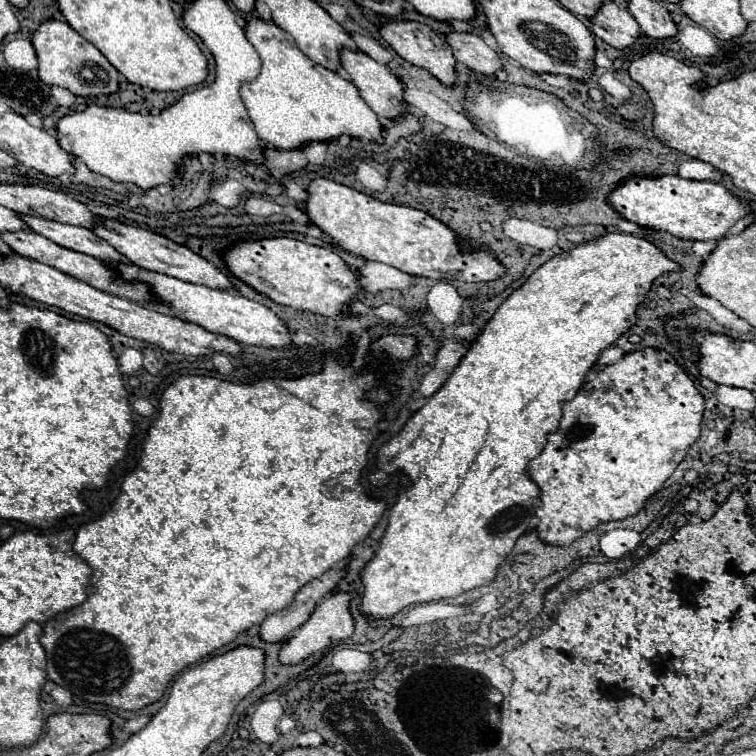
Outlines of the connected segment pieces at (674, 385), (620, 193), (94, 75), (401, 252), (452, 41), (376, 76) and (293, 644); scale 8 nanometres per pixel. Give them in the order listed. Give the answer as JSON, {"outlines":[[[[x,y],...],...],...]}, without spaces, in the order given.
{"outlines":[[[[643,347],[639,351],[633,351],[633,353],[627,353],[623,359],[619,359],[617,363],[613,365],[607,365],[607,367],[601,367],[593,377],[591,381],[587,381],[579,393],[571,399],[571,401],[565,401],[563,403],[563,417],[561,417],[561,423],[559,423],[559,429],[549,435],[549,441],[543,449],[543,453],[533,459],[529,463],[529,475],[531,479],[539,485],[541,489],[541,507],[535,509],[535,515],[539,517],[539,525],[537,525],[537,531],[539,531],[539,537],[545,541],[545,543],[551,543],[551,545],[571,545],[573,541],[577,541],[583,533],[587,533],[589,529],[597,527],[599,523],[605,523],[605,521],[617,521],[617,519],[627,519],[627,517],[633,517],[637,515],[645,501],[655,495],[657,491],[661,491],[663,483],[671,477],[671,473],[677,469],[677,465],[685,459],[687,451],[691,449],[691,445],[699,439],[701,435],[701,421],[703,421],[703,411],[705,411],[705,397],[699,393],[695,381],[687,375],[687,371],[683,369],[681,363],[677,363],[677,359],[665,351],[665,349],[655,349],[655,347]]],[[[629,175],[617,183],[607,195],[607,203],[615,213],[643,227],[663,229],[681,239],[719,239],[729,227],[749,213],[747,201],[739,199],[723,185],[713,181],[693,181],[679,175]]],[[[49,19],[39,25],[31,39],[37,59],[39,59],[39,79],[47,85],[59,85],[69,89],[71,93],[83,97],[109,95],[119,89],[119,73],[117,69],[103,57],[103,53],[83,39],[69,23]]],[[[319,177],[309,183],[309,199],[303,205],[303,211],[311,225],[329,235],[343,251],[391,265],[415,277],[445,281],[493,281],[505,273],[489,249],[461,253],[455,233],[431,215],[403,205],[383,203],[329,179]]],[[[451,31],[445,35],[445,39],[453,49],[455,59],[467,65],[471,71],[481,75],[493,75],[497,69],[501,69],[497,53],[481,37],[471,33]]],[[[341,49],[341,67],[349,75],[351,83],[359,89],[361,99],[385,119],[395,119],[405,111],[403,87],[399,79],[375,59],[361,51]]],[[[337,591],[337,593],[331,593],[327,595],[319,605],[317,609],[313,611],[313,615],[307,619],[307,623],[303,623],[289,639],[289,643],[283,647],[281,655],[279,655],[279,661],[281,663],[299,663],[303,661],[307,655],[331,645],[333,641],[343,641],[343,639],[349,639],[353,635],[353,629],[355,629],[355,621],[351,617],[351,601],[353,601],[355,593],[353,591]]]]}

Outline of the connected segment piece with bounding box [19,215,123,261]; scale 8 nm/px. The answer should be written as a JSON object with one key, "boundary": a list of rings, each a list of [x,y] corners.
{"boundary":[[[19,215],[19,217],[29,225],[29,229],[33,233],[39,233],[39,235],[51,239],[53,243],[57,243],[65,249],[93,255],[103,261],[123,261],[123,257],[107,241],[99,239],[87,227],[65,225],[65,223],[57,223],[57,221],[49,221],[49,219],[37,219],[33,215]]]}

